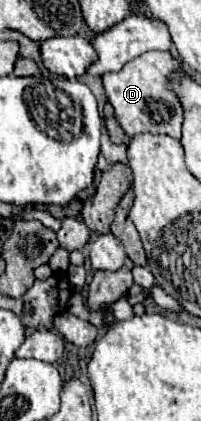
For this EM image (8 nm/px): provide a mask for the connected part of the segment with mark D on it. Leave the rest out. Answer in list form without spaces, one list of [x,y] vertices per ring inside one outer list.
[[[144,52],[142,56],[124,64],[120,72],[110,72],[102,76],[102,86],[108,102],[114,106],[116,120],[128,136],[134,134],[170,134],[180,140],[182,128],[182,106],[178,106],[178,98],[166,90],[166,74],[178,66],[178,60],[170,52]]]

